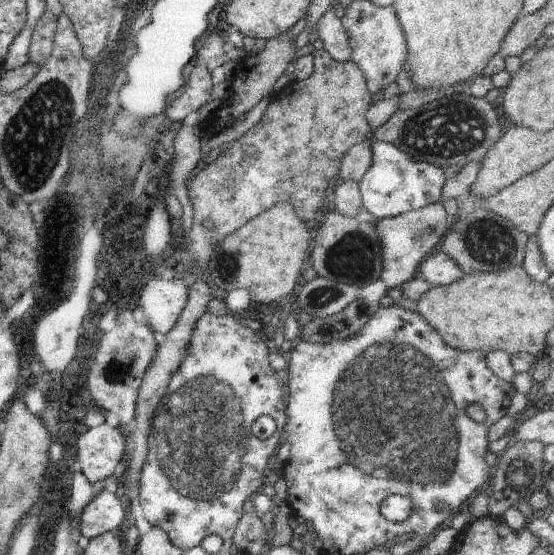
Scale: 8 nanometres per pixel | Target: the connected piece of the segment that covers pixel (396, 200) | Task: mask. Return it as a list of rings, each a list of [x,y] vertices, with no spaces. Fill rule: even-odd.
[[[373,140],[371,148],[373,162],[358,187],[363,209],[375,218],[396,217],[442,201],[442,190],[446,181],[442,168],[423,161],[415,161],[394,144],[385,141]]]

